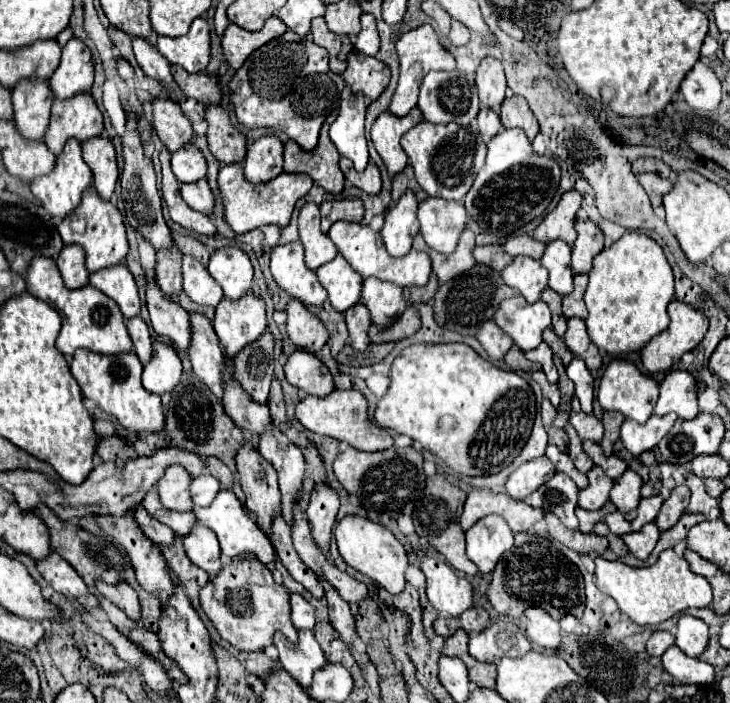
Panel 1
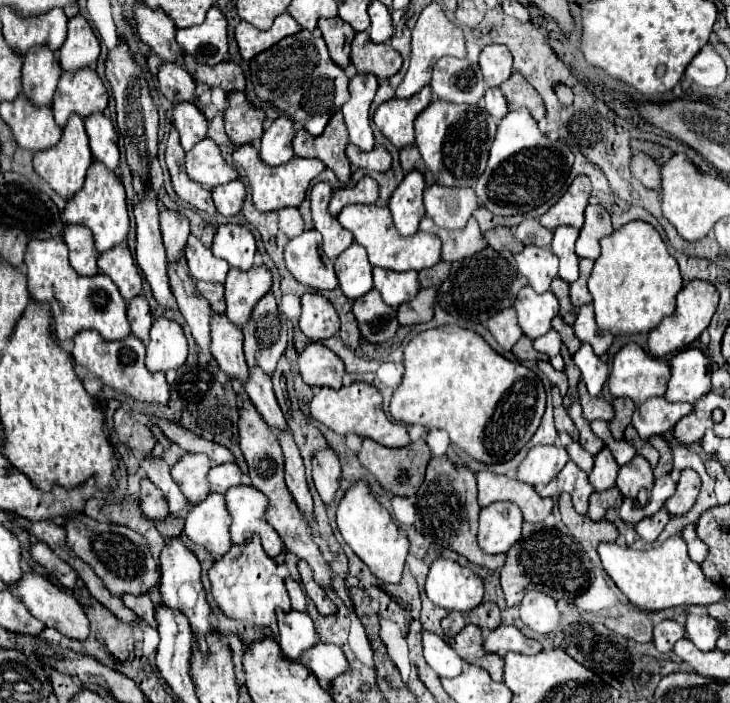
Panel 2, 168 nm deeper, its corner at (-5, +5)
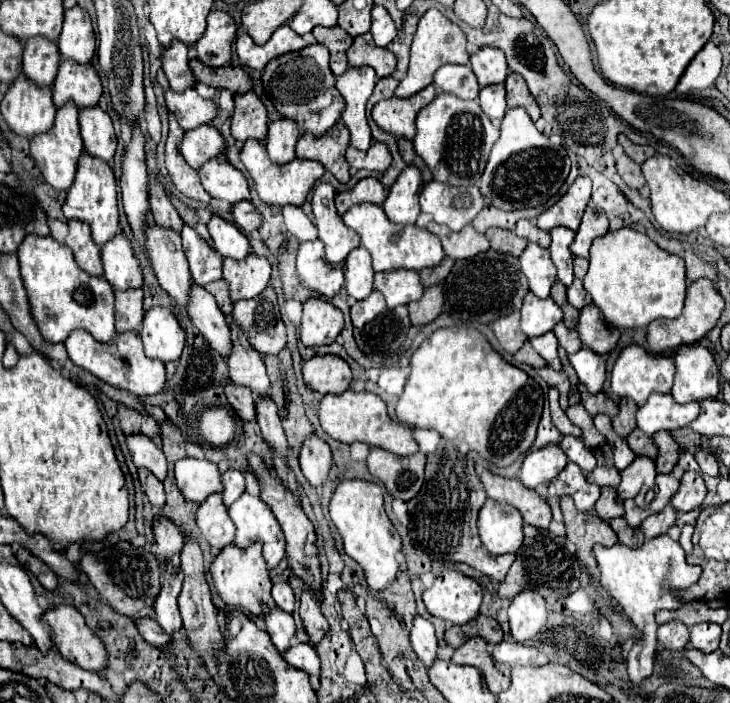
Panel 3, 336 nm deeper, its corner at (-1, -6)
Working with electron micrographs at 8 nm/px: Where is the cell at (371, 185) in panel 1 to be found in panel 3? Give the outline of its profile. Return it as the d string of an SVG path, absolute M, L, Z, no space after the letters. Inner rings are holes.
M373 142L367 152L359 152L357 148L349 146L347 148L347 162L355 170L365 168L365 170L385 172L391 164L391 154L383 142Z

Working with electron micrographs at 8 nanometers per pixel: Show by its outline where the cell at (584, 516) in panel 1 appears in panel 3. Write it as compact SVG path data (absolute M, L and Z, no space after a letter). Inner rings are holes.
M603 488L601 490L601 498L595 504L595 512L599 516L603 516L603 520L611 520L617 516L623 516L623 500L619 500L617 490L615 488Z

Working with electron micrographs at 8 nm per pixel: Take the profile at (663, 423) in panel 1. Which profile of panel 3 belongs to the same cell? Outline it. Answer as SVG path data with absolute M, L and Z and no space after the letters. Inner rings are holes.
M653 392L637 412L637 426L653 436L659 430L675 430L689 426L699 416L699 402L677 404L671 394Z

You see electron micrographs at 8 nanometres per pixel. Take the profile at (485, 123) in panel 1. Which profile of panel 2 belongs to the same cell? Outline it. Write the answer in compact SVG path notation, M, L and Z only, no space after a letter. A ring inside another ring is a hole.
M497 87L495 89L487 89L487 93L485 93L485 109L491 113L491 117L495 121L501 121L509 113L507 101L505 101L501 89L497 89Z

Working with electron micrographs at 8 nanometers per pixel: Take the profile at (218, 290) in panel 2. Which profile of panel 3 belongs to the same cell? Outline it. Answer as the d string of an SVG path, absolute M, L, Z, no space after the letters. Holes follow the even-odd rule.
M221 278L221 280L215 280L215 282L211 282L211 284L207 284L205 290L213 294L213 298L217 300L217 304L219 304L219 308L221 308L223 314L231 314L233 304L231 304L231 296L229 296L227 282L225 282L223 278Z

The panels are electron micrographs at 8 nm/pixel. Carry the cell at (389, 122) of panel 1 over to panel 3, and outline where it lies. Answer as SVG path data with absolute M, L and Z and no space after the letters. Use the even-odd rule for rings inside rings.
M429 84L427 88L423 88L423 92L417 92L407 100L399 100L397 96L393 96L391 100L381 100L373 106L371 116L383 130L395 134L397 138L403 136L407 140L413 140L417 112L425 108L435 98L435 94L435 86Z

